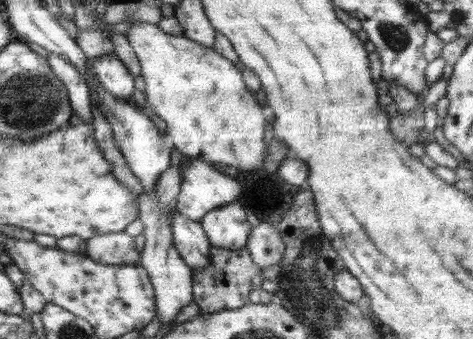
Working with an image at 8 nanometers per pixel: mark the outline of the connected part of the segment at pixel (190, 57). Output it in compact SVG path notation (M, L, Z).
M138 20L130 21L130 24L132 28L128 30L126 39L141 66L148 112L157 114L166 122L168 144L188 157L211 164L221 162L244 172L261 168L268 148L264 143L263 107L258 103L256 95L246 88L242 73L236 69L235 63L214 49L192 42L182 35L170 36L156 24Z

